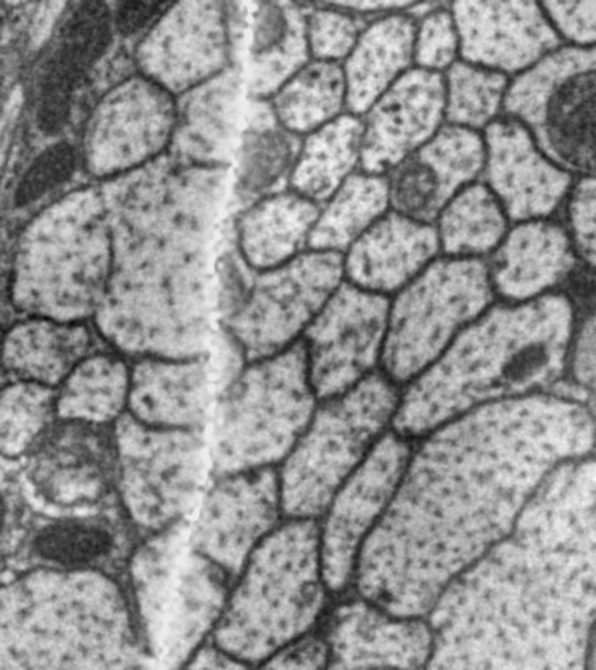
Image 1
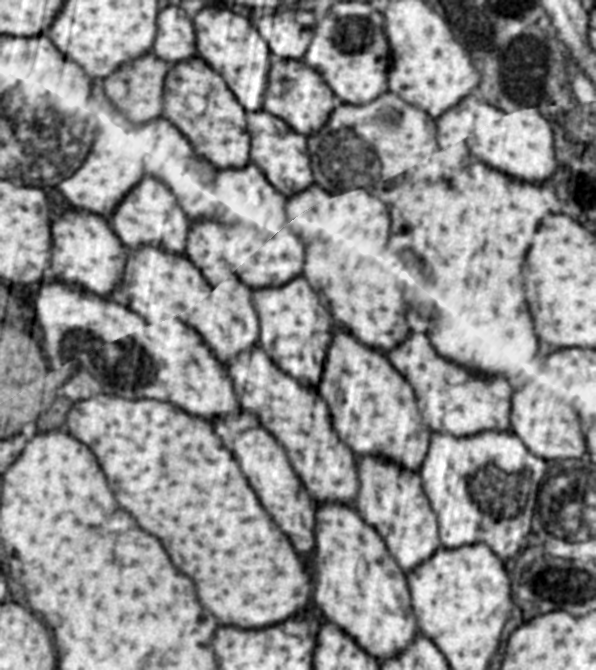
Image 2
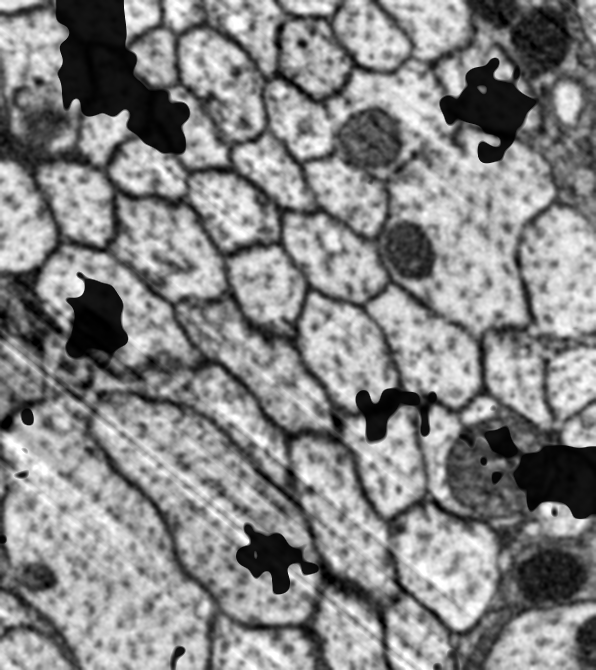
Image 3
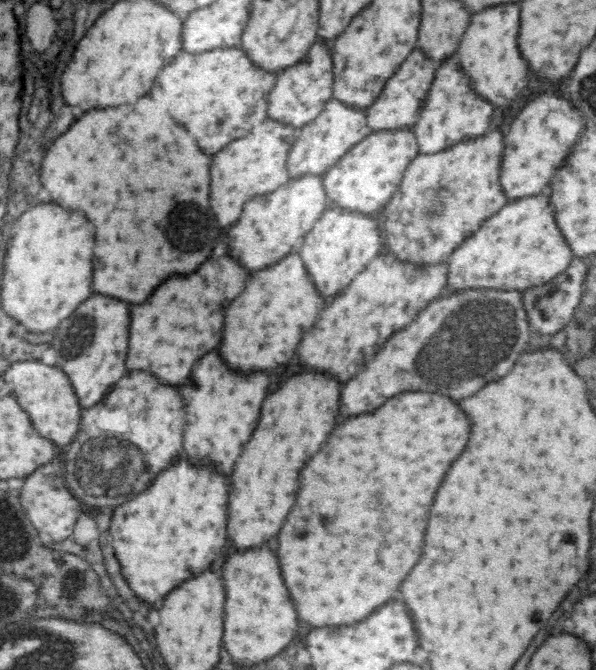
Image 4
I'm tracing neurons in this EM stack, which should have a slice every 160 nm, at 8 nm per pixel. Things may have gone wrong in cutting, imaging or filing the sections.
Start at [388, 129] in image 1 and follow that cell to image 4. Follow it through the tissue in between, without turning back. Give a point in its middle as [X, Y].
[367, 52]

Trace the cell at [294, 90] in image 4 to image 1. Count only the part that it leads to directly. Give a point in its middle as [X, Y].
[328, 154]

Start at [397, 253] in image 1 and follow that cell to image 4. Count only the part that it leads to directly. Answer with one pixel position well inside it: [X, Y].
[362, 182]

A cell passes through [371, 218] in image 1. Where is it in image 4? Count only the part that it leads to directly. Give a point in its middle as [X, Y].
[320, 145]

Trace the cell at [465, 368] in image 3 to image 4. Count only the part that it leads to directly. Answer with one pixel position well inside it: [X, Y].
[183, 320]

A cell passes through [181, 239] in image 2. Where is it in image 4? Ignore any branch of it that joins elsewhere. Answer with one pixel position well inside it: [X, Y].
[452, 112]

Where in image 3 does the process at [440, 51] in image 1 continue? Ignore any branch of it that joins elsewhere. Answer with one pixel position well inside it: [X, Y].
[182, 0]

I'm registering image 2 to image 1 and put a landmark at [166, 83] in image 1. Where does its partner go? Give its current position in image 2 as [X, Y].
[453, 124]

